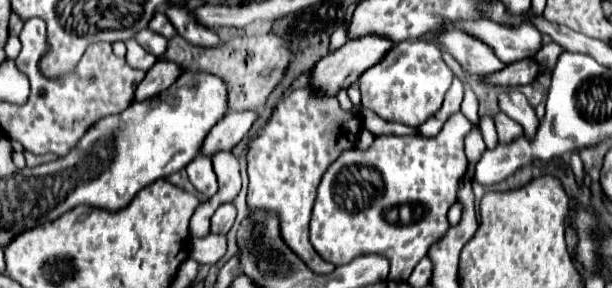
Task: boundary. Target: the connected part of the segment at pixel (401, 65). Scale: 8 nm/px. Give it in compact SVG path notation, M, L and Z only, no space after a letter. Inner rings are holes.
M398 42L388 52L388 56L384 56L384 62L368 68L368 72L364 72L364 76L360 78L362 106L376 112L388 122L420 126L440 110L452 78L454 74L442 60L440 48L434 42Z

